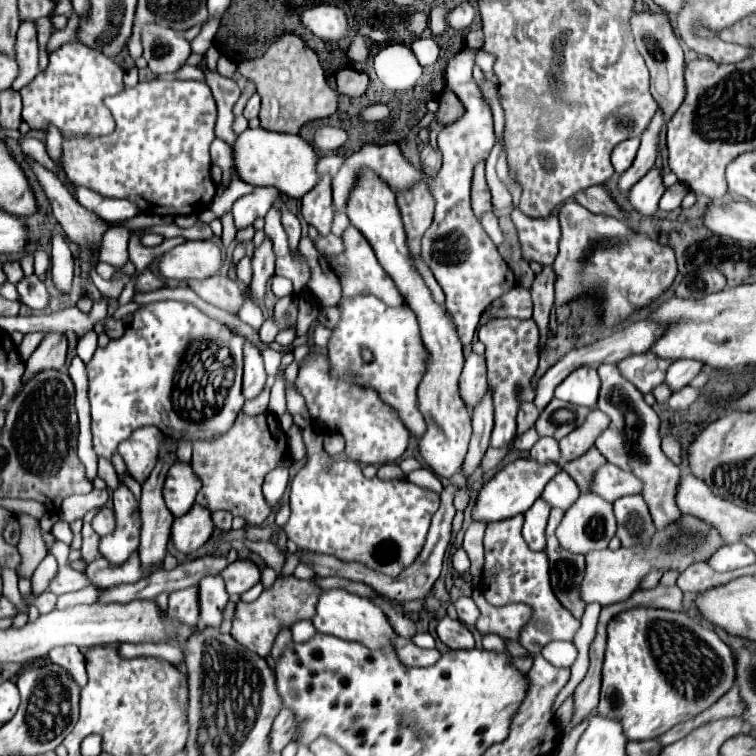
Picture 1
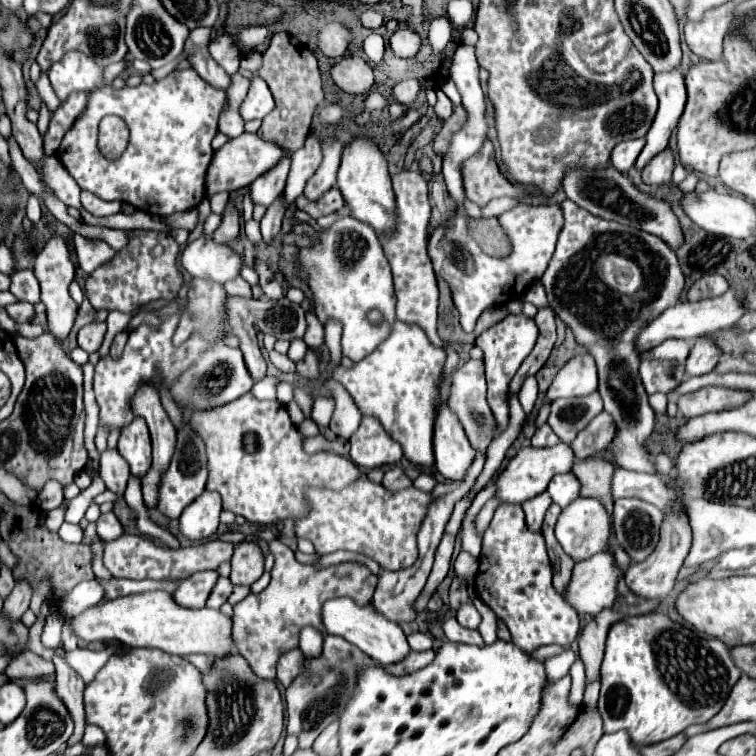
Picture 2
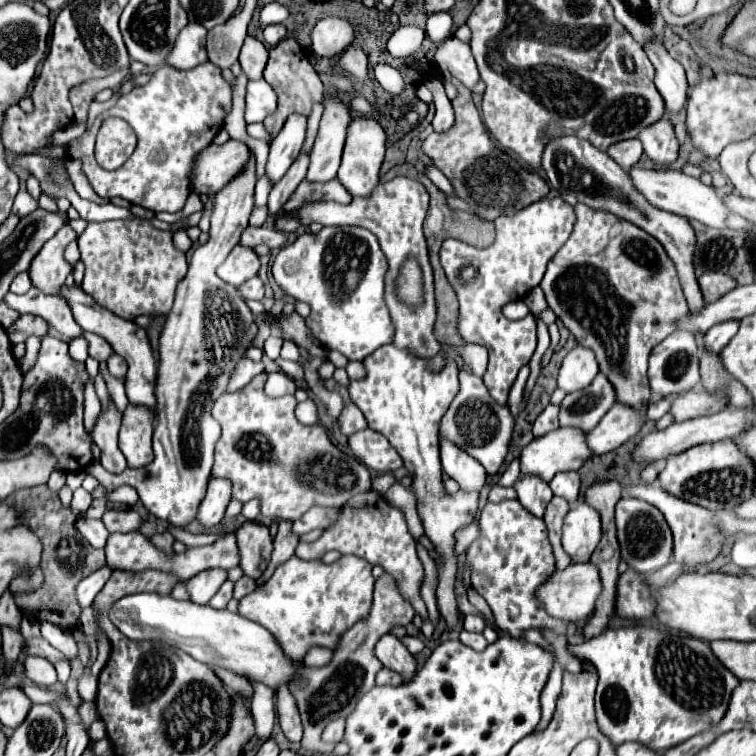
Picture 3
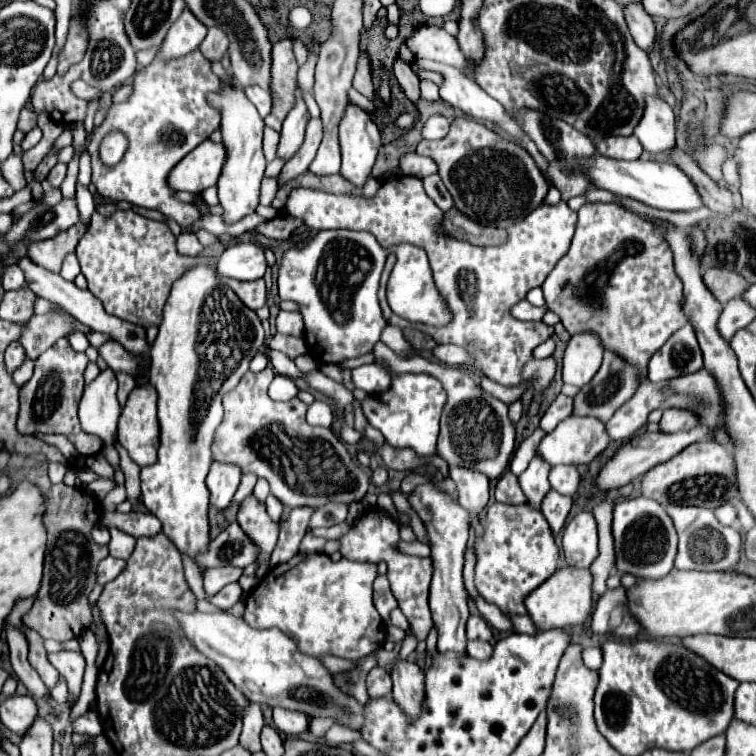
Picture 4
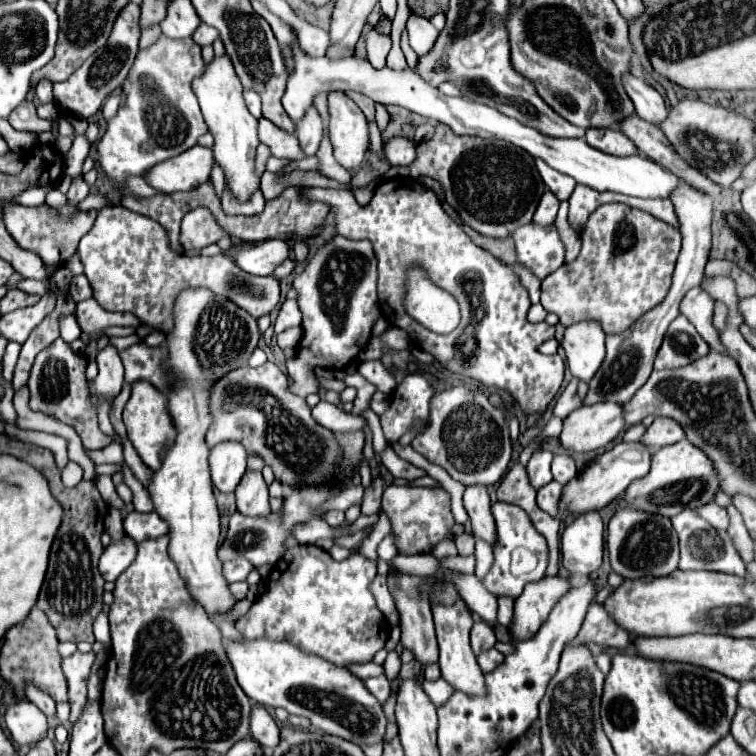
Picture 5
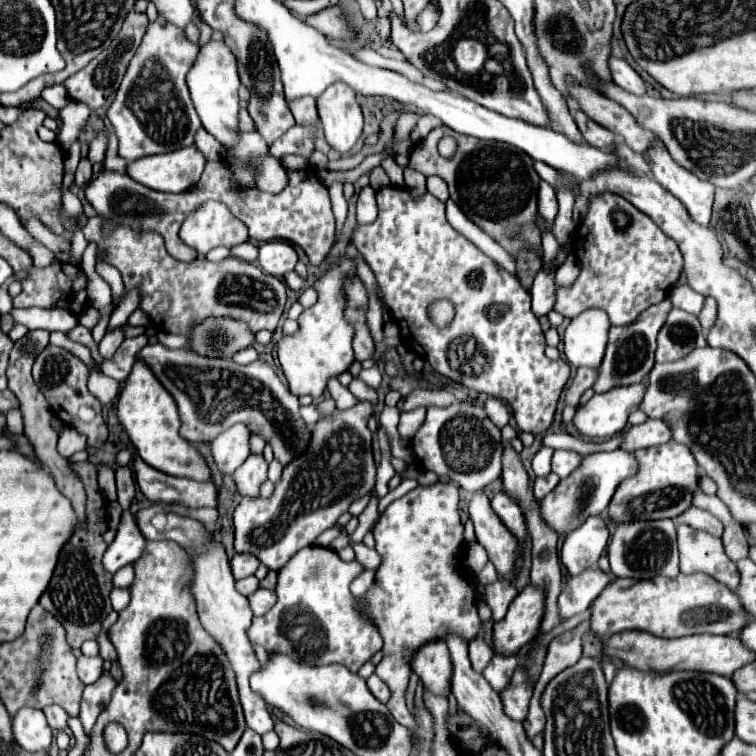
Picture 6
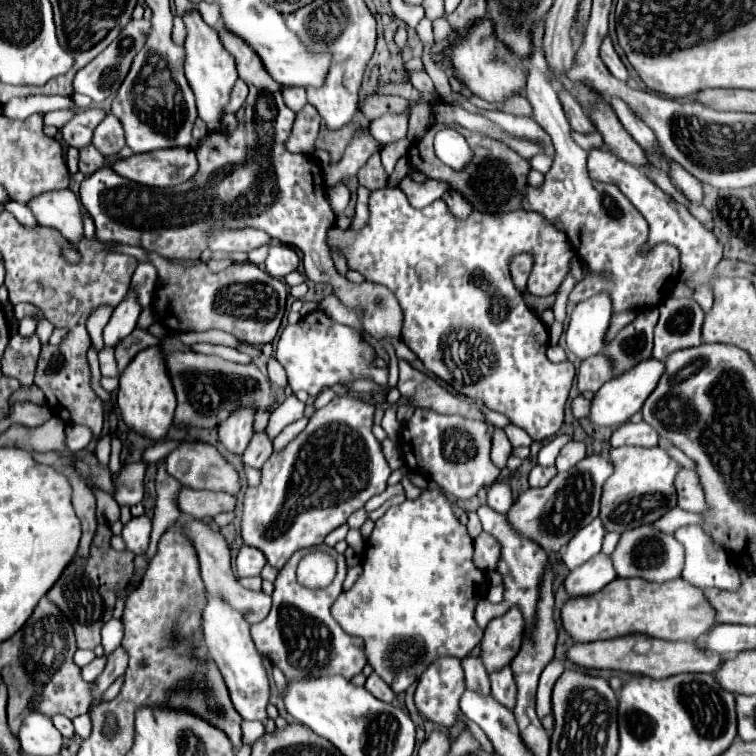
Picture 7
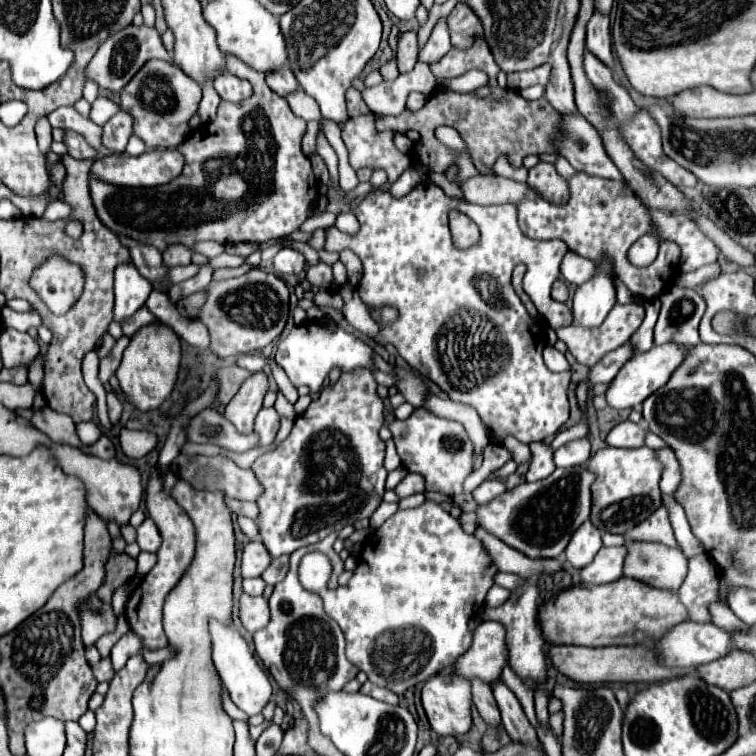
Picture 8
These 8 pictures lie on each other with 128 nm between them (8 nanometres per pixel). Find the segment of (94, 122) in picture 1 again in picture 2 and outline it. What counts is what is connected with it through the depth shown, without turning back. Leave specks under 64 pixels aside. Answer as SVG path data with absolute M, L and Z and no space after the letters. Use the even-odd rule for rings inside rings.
M68 52L52 64L48 76L60 100L66 100L72 90L88 92L102 82L102 70L82 52ZM106 116L99 124L99 149L108 160L116 160L128 146L130 130L118 116Z

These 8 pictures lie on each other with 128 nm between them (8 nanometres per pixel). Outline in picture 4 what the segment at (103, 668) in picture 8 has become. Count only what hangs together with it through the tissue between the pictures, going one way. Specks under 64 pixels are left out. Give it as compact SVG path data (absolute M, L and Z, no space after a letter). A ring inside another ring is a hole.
M58 652L58 654L50 654L48 658L54 664L54 668L60 672L60 676L66 680L68 694L72 698L70 704L74 706L80 696L82 676L84 676L84 666L86 666L82 652ZM88 710L84 716L78 716L78 718L72 722L72 728L74 728L74 732L78 732L78 734L90 734L90 736L102 734L100 718L98 718L98 714L92 712L92 710Z

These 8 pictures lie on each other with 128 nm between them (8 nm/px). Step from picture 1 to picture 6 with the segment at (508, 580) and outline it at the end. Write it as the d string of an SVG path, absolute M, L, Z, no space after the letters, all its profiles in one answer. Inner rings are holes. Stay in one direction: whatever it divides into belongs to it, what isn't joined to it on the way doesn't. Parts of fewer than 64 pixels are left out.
M498 492L492 498L492 508L500 516L500 520L508 526L508 530L518 536L520 546L524 548L524 542L526 542L526 526L524 526L524 516L522 516L520 506L506 492Z

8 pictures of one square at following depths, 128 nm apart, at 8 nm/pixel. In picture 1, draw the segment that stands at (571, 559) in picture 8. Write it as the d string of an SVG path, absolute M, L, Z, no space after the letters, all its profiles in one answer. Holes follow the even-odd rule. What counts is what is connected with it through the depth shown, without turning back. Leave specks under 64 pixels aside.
M580 494L580 498L566 510L560 526L556 528L556 536L562 548L572 554L586 554L590 550L604 550L608 542L616 534L616 520L612 514L612 504L600 498L598 494Z

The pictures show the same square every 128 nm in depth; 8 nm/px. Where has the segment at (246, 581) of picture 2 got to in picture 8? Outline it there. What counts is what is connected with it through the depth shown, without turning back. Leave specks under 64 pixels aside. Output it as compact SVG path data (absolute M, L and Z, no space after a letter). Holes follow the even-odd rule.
M262 408L254 424L254 430L260 436L260 446L272 444L278 428L280 428L280 414L276 412L276 408Z

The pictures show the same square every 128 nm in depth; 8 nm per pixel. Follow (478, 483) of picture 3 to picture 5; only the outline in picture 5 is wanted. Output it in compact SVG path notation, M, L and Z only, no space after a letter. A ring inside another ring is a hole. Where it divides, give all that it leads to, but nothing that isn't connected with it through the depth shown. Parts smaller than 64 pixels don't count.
M468 486L464 492L464 506L472 522L472 532L494 548L496 546L496 524L490 512L490 496L486 488Z

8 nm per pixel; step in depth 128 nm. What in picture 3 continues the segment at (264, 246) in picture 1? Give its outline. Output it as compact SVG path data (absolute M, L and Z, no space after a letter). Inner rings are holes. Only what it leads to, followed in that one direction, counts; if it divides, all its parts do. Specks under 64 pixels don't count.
M300 152L300 156L296 158L296 162L290 166L290 170L276 182L276 186L272 188L270 196L268 196L268 210L270 210L270 218L278 216L282 210L282 204L290 198L290 194L296 190L296 186L304 180L306 170L308 170L308 152Z

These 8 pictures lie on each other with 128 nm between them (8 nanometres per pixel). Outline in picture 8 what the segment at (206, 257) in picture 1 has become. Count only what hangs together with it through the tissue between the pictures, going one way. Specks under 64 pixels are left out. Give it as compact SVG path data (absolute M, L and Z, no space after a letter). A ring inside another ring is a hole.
M282 248L274 256L274 272L278 276L290 276L290 274L300 274L306 270L306 258L302 252L294 248Z

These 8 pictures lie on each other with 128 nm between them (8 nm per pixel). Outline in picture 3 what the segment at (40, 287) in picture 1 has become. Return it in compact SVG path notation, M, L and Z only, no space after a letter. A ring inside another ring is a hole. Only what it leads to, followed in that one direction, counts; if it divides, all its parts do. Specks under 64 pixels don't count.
M20 272L10 284L10 292L14 292L14 294L26 294L30 288L32 288L32 282L30 282L28 272Z

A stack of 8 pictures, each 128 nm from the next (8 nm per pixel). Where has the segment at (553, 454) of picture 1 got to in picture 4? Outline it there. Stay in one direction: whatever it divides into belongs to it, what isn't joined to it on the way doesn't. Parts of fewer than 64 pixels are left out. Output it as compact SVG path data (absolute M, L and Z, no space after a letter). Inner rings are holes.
M560 394L560 396L552 402L552 406L546 410L546 414L542 416L540 428L546 430L546 432L552 432L564 418L568 418L568 416L572 414L572 410L574 410L574 398Z

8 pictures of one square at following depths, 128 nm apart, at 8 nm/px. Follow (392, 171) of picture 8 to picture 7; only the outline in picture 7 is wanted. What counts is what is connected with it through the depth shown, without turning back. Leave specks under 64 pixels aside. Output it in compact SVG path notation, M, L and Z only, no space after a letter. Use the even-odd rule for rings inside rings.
M358 128L356 134L352 136L352 140L348 142L342 160L324 168L325 186L331 187L341 182L345 177L356 176L358 168L362 168L374 152L382 152L382 148L384 148L384 144L374 140L368 128Z

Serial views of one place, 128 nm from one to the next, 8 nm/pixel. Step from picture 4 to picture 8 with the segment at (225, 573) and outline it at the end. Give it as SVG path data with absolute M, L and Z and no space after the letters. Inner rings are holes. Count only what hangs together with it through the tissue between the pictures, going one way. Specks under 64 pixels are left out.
M252 540L244 546L242 554L242 578L258 578L268 566L272 558L260 540Z

